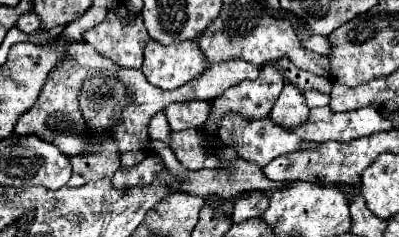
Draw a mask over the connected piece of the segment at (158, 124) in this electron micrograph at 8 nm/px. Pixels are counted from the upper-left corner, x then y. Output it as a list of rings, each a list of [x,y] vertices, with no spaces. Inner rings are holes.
[[[160,111],[154,115],[154,119],[150,121],[150,139],[160,139],[164,143],[170,143],[170,127],[168,127],[168,121],[166,121],[166,115]]]

